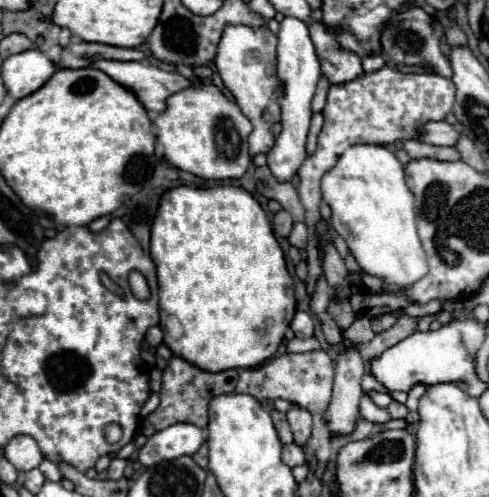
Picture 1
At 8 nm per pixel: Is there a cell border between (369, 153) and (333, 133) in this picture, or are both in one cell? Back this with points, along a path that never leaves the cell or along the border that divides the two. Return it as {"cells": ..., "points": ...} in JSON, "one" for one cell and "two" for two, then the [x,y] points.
{"cells":"two","points":[[323,202],[320,189],[321,178],[335,166],[339,156],[349,146],[354,146],[355,144],[386,145]]}

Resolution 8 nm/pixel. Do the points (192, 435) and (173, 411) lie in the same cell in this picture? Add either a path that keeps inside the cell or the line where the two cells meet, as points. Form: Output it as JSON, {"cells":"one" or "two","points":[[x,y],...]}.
{"cells":"two","points":[[148,439],[155,432],[159,432],[159,430],[179,422],[188,422],[199,426],[199,428],[206,429]]}

